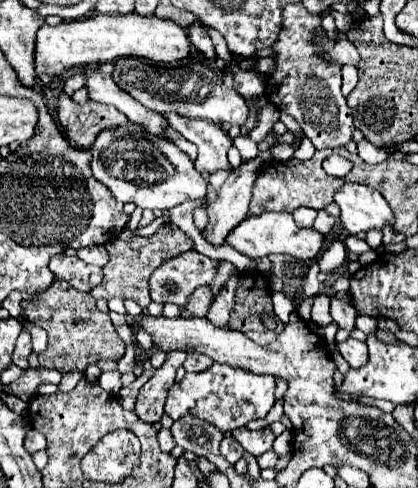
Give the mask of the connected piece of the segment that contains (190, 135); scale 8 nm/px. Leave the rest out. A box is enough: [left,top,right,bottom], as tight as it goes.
[162,113,232,171]

